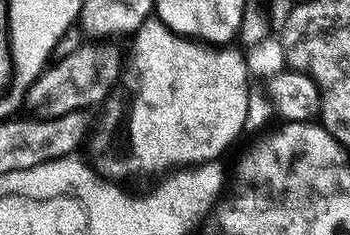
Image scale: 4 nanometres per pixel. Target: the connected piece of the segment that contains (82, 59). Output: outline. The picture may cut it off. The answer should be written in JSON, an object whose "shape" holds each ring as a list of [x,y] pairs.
{"shape":[[[83,42],[74,54],[53,63],[46,71],[42,72],[36,78],[36,82],[32,82],[32,86],[26,92],[26,99],[24,101],[24,108],[31,117],[39,120],[51,120],[52,118],[60,118],[69,112],[81,112],[83,110],[90,110],[93,104],[101,102],[105,96],[106,91],[110,87],[115,87],[119,81],[124,67],[123,53],[118,53],[113,48],[113,43],[110,42]]]}

